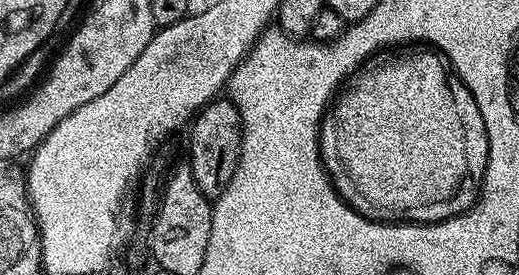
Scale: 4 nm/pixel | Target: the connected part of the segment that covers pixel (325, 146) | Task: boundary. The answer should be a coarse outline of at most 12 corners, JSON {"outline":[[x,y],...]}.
{"outline":[[430,47],[357,70],[318,151],[370,221],[474,208],[466,121]]}

